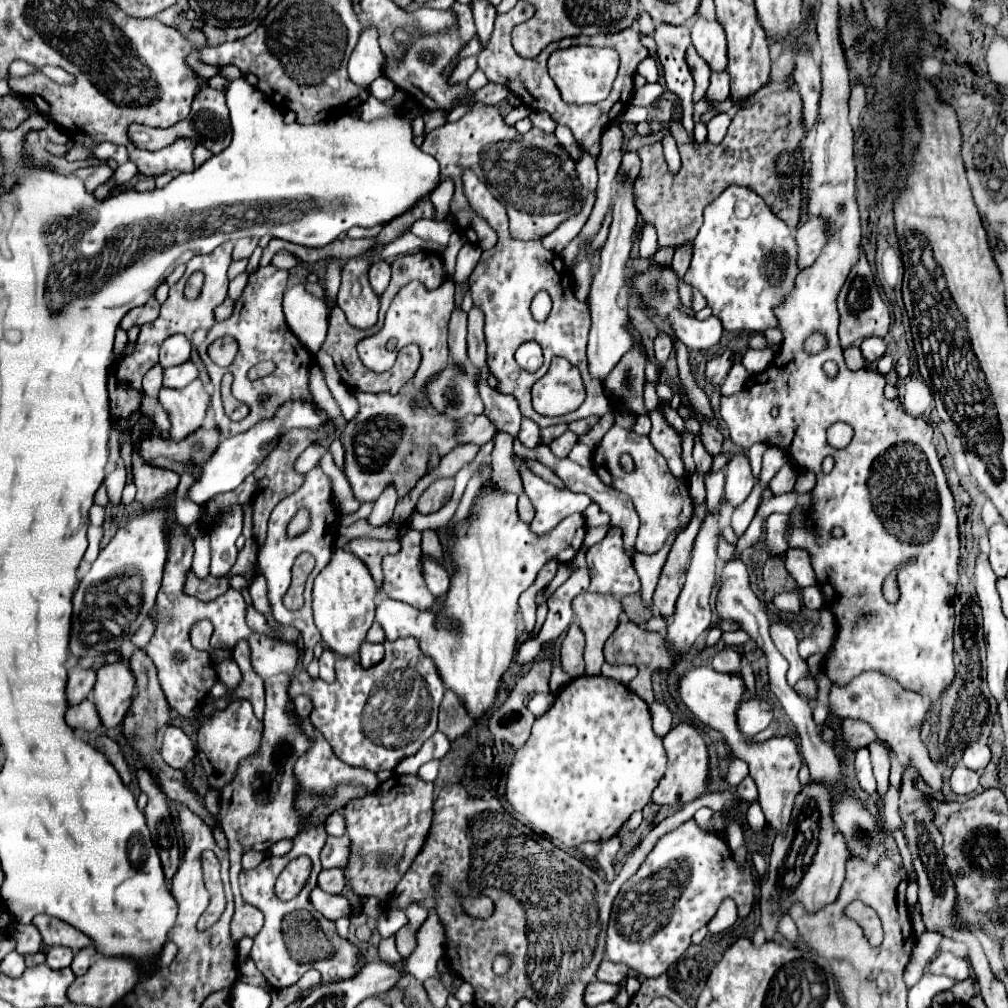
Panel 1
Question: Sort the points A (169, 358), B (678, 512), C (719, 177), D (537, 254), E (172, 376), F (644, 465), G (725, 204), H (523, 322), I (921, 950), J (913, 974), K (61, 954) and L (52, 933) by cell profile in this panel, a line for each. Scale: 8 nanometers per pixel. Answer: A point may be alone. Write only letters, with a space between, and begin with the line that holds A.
A
B F
C
D H
E
G
I J
K
L

